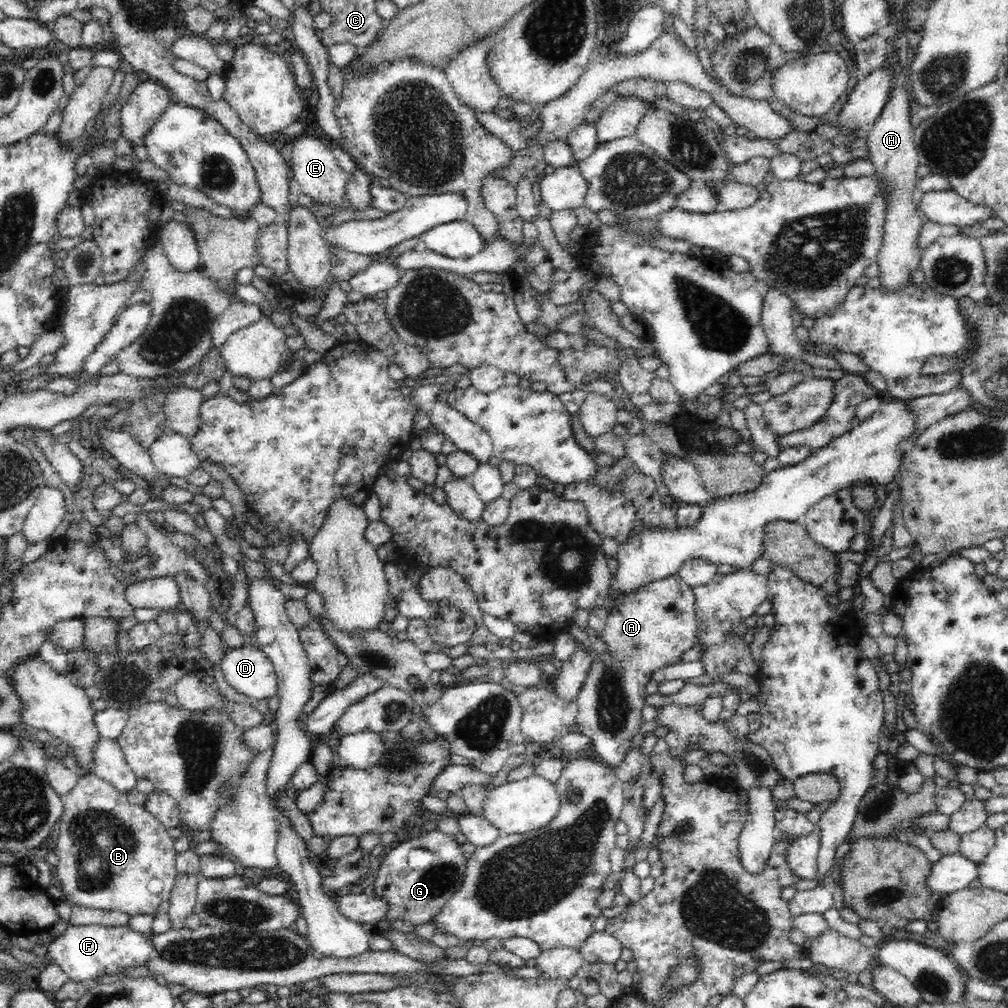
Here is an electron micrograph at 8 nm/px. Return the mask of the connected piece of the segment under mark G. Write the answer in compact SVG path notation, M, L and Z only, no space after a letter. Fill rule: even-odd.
M437 829L422 833L419 837L406 839L383 859L376 874L374 884L376 894L390 907L383 924L393 921L410 921L414 926L431 922L446 906L446 901L460 890L466 874L468 858L464 856L462 845L454 835L444 834ZM412 850L424 850L432 854L432 862L426 868L412 868L408 856Z

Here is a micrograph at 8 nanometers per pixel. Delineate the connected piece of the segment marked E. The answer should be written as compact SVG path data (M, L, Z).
M299 136L296 146L292 146L292 166L293 178L300 184L301 192L312 198L313 202L318 203L339 203L343 186L346 182L346 173L339 166L334 154L330 152L328 146L324 146L316 138L301 138Z

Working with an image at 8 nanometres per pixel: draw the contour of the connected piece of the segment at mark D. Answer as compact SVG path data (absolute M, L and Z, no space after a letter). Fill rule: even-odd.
M253 645L230 649L220 666L225 680L238 693L256 700L269 699L277 694L279 686L275 668L268 656Z

